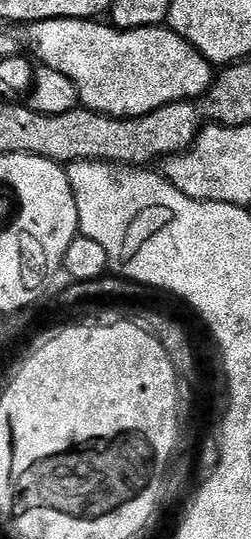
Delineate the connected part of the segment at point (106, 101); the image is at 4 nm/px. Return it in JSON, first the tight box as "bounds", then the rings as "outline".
{"bounds":[26,19,217,119],"outline":[[[54,19],[33,23],[26,28],[27,39],[35,50],[34,58],[42,66],[65,73],[65,77],[77,85],[79,102],[86,110],[112,115],[114,119],[140,119],[170,103],[202,100],[215,82],[217,71],[213,64],[170,26],[120,31],[118,27],[104,23],[93,19]]]}

